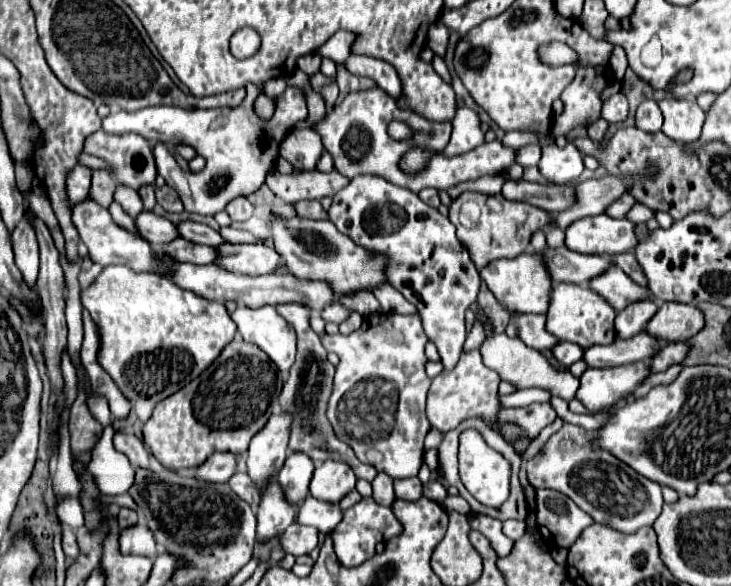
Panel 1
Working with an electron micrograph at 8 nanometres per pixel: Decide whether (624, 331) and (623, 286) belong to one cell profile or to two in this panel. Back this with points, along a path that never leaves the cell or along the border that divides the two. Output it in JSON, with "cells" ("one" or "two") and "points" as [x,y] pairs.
{"cells":"two","points":[[617,313],[621,312],[622,310],[625,310],[631,303],[646,301],[647,299],[652,298]]}

